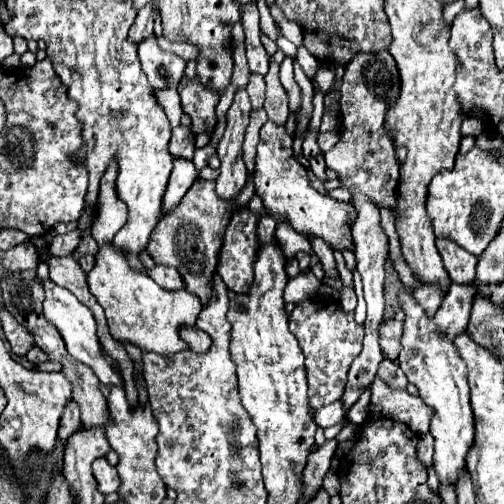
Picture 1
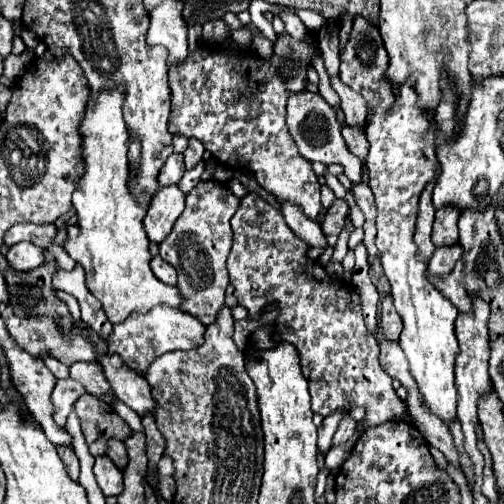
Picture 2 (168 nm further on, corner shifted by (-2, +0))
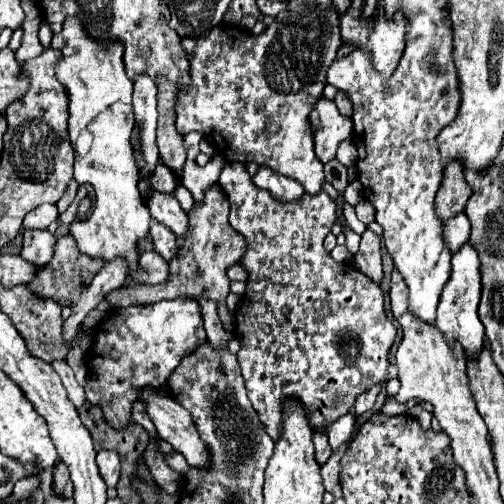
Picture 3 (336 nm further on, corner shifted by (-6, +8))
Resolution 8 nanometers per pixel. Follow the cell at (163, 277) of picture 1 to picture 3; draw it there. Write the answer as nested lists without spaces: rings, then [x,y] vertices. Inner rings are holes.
[[[144,250],[138,260],[138,270],[130,276],[136,284],[160,284],[168,276],[168,264],[154,252]]]

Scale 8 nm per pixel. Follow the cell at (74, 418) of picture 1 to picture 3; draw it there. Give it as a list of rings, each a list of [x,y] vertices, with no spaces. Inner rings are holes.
[[[58,462],[58,468],[54,470],[54,486],[52,486],[54,494],[62,496],[62,498],[70,498],[72,496],[72,480],[70,480],[70,472],[66,472],[66,466]]]

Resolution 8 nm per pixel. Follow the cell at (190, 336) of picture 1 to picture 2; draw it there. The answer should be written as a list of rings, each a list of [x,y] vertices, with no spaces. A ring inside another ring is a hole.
[[[156,306],[146,314],[130,314],[122,324],[114,326],[112,334],[108,336],[108,352],[114,354],[118,352],[122,360],[140,376],[144,376],[146,368],[152,364],[154,358],[162,356],[162,352],[170,350],[192,350],[204,344],[204,330],[206,326],[190,316],[188,312],[182,312],[178,308],[170,306]]]

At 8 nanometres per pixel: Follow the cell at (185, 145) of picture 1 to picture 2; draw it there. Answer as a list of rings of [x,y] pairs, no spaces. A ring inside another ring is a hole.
[[[172,154],[166,164],[162,166],[162,172],[160,172],[160,186],[166,186],[166,184],[174,184],[178,182],[186,172],[186,166],[184,166],[184,156],[182,154]]]

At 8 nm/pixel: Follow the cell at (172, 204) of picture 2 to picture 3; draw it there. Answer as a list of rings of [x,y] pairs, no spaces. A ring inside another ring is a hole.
[[[152,222],[150,236],[152,236],[154,252],[158,252],[166,262],[170,262],[178,252],[178,242],[174,240],[174,234],[168,228],[162,228],[162,224]]]

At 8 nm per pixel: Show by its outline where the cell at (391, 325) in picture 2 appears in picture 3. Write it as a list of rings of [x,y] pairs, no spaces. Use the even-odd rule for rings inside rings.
[[[394,268],[392,282],[390,282],[390,300],[392,300],[392,314],[398,318],[402,312],[408,310],[408,290],[402,280],[402,274]]]

